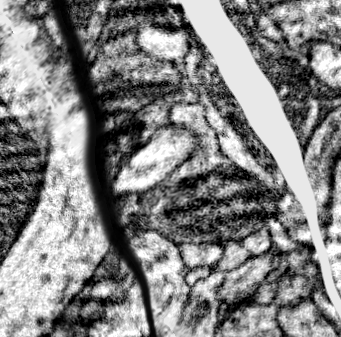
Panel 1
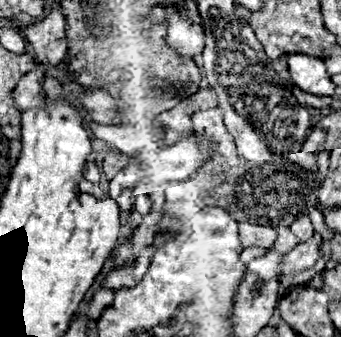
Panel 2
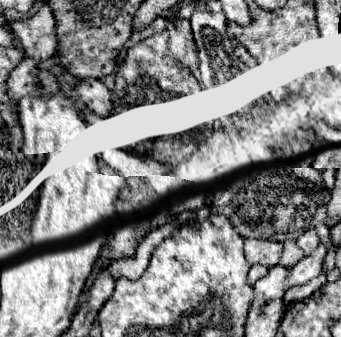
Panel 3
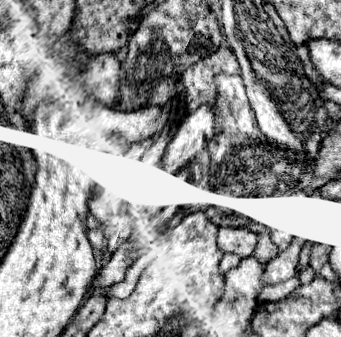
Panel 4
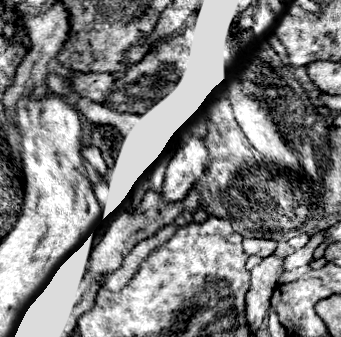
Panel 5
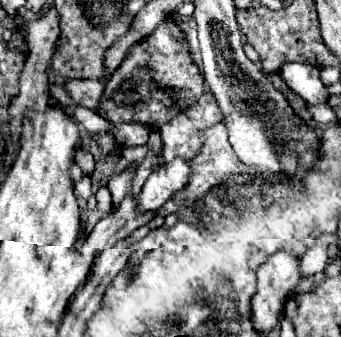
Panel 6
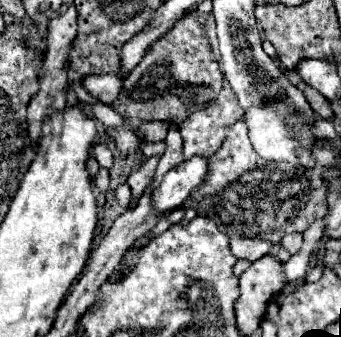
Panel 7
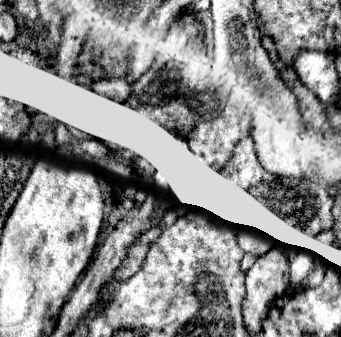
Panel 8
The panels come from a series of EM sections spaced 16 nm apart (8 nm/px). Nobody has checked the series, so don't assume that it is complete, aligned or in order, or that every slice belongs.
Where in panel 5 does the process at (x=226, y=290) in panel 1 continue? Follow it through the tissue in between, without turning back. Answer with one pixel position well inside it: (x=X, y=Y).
(x=299, y=259)

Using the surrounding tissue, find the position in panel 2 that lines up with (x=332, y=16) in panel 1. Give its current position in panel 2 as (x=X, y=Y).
(x=306, y=28)

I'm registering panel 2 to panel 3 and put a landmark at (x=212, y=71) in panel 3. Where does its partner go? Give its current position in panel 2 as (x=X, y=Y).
(x=216, y=54)

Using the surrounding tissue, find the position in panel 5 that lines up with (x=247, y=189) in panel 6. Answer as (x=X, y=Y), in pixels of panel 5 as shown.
(x=272, y=187)

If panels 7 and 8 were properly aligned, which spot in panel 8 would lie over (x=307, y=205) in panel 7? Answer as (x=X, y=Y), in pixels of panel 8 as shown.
(x=312, y=219)

